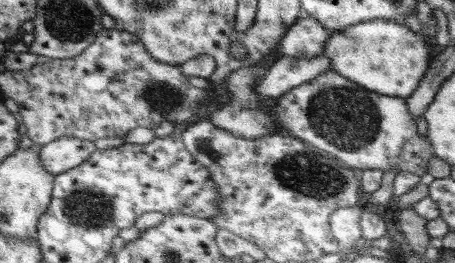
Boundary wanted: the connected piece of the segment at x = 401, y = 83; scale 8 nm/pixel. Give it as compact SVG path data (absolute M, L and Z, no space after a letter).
M371 19L330 32L323 52L337 75L367 91L405 99L427 70L430 48L427 37L410 31L405 25L397 25L391 19Z

